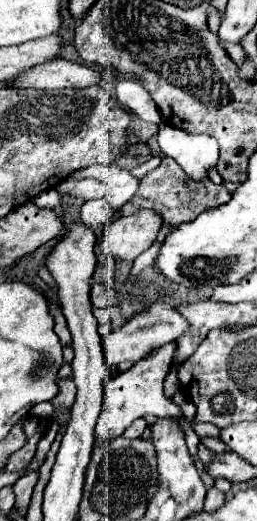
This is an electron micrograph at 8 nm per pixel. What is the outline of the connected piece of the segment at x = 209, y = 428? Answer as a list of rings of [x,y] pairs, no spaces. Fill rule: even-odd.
[[[191,420],[191,426],[195,428],[195,432],[197,432],[197,436],[199,438],[203,438],[203,436],[219,436],[219,428],[215,426],[215,424],[207,424],[207,422],[195,422],[195,420]]]

